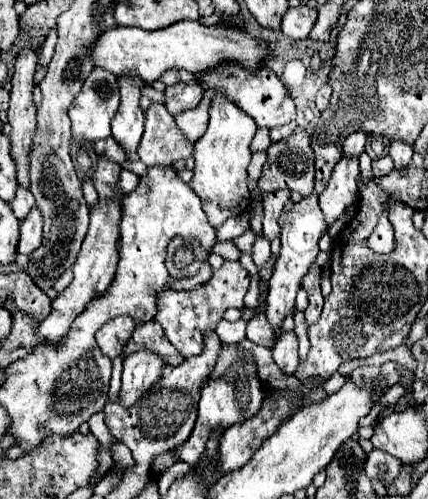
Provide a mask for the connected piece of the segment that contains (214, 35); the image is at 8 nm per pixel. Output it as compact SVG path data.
M178 21L170 27L144 31L138 27L112 27L106 29L94 45L88 49L94 67L104 67L116 77L138 75L146 83L160 79L168 69L186 69L190 73L202 73L220 61L236 61L248 69L260 65L266 57L266 47L252 39L244 29L236 27L204 27L198 21Z

